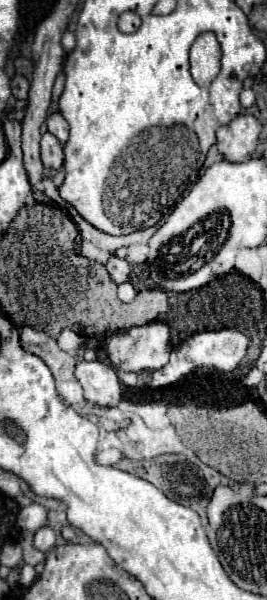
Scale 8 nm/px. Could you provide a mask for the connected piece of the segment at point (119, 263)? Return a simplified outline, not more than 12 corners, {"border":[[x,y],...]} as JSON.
{"border":[[112,256],[106,262],[116,284],[128,282],[130,264]]}

